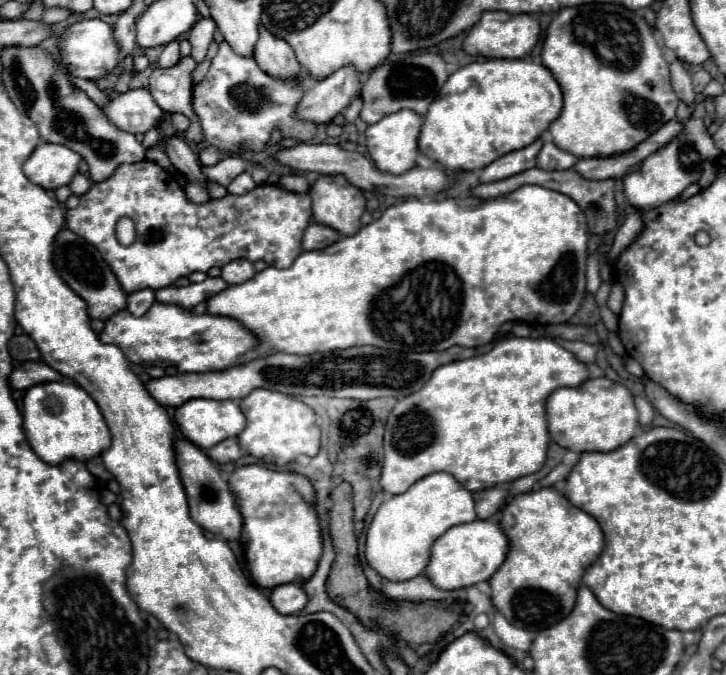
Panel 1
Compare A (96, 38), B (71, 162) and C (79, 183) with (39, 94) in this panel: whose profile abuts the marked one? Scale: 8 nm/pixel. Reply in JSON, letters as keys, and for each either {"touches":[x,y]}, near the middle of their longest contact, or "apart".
{"A":{"touches":[62,66]},"B":{"touches":[65,145]},"C":{"touches":[89,179]}}

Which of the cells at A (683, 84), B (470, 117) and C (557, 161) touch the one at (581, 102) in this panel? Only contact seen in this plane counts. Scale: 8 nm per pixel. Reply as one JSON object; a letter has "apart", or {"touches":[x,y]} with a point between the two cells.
{"A":{"touches":[672,85]},"B":{"touches":[560,88]},"C":{"touches":[562,149]}}

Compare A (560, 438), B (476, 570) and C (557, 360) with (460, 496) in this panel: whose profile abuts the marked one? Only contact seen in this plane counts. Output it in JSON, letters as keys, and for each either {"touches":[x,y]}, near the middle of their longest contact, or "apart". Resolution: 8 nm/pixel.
{"A":"apart","B":{"touches":[440,536]},"C":{"touches":[431,474]}}

